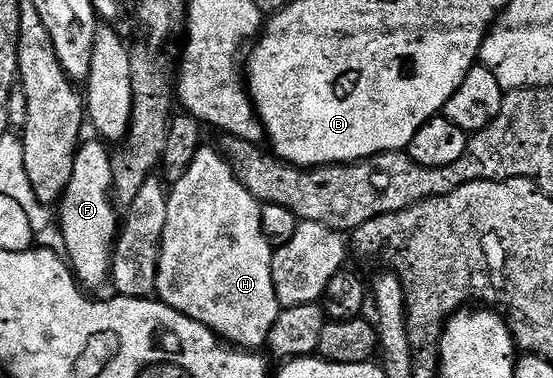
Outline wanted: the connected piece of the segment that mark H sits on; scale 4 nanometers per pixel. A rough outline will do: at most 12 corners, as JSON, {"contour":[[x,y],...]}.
{"contour":[[219,151],[171,185],[155,295],[237,349],[282,307]]}

